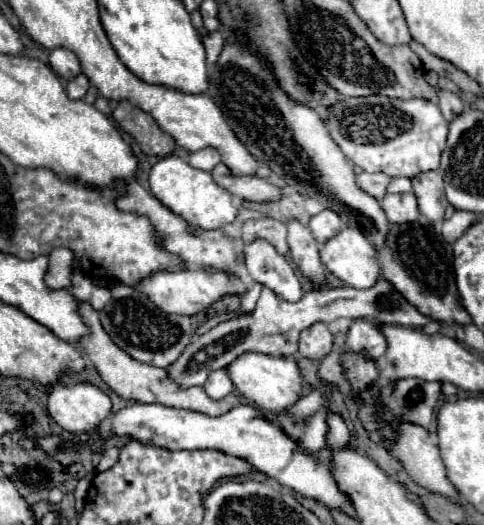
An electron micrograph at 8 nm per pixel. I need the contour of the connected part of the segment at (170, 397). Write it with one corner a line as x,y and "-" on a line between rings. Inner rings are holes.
80,301
80,317
84,317
84,325
88,325
88,337
84,337
84,341
80,341
82,351
86,351
86,355
90,357
90,361
94,363
94,367
98,369
100,377
104,379
104,383
114,389
118,395
122,395
124,399
134,399
140,403
160,403
160,405
170,405
170,407
182,407
182,409
190,409
190,411
202,411
206,415
220,415
226,413
228,409
240,405
240,399
236,395
224,397
222,401
214,401
210,399
202,387
190,387
186,391
178,389
178,385
174,381
166,379
166,371
148,363
140,363
136,359
132,359
126,351
122,351
104,331
104,327
100,325
98,319
98,311
86,303

